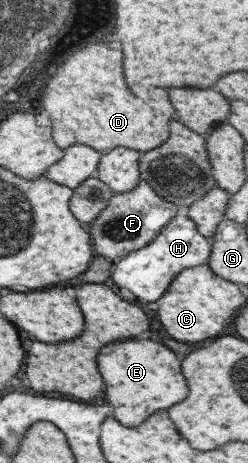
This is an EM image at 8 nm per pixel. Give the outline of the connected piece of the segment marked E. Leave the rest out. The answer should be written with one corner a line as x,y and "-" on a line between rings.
148,336
121,339
101,347
97,368
105,385
106,403
112,409
112,415
122,425
134,427
155,411
167,410
180,403
188,393
180,365
172,350

